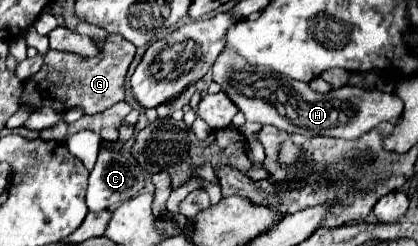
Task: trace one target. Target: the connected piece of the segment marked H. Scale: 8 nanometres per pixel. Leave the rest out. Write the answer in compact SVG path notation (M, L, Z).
M224 50L218 56L212 66L212 74L214 82L218 82L228 98L244 112L246 120L272 124L288 134L354 140L376 128L380 122L398 120L402 116L402 100L398 100L394 94L354 86L336 88L328 94L316 94L306 82L290 80L278 74L270 74L270 70L248 66L246 60L242 60L234 50Z

